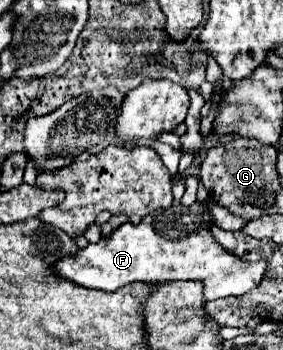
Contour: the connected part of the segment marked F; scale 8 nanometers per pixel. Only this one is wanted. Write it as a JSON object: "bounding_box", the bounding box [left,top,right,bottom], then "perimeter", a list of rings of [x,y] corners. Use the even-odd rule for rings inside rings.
{"bounding_box":[55,203,267,301],"perimeter":[[[173,203],[167,209],[149,213],[139,225],[125,223],[111,237],[101,237],[97,245],[87,245],[75,257],[61,259],[55,265],[55,271],[77,285],[99,291],[117,291],[133,281],[165,283],[193,279],[203,281],[207,301],[245,295],[249,289],[259,285],[267,263],[249,263],[225,251],[211,235],[211,221],[213,217],[205,203],[193,203],[191,207]]]}

